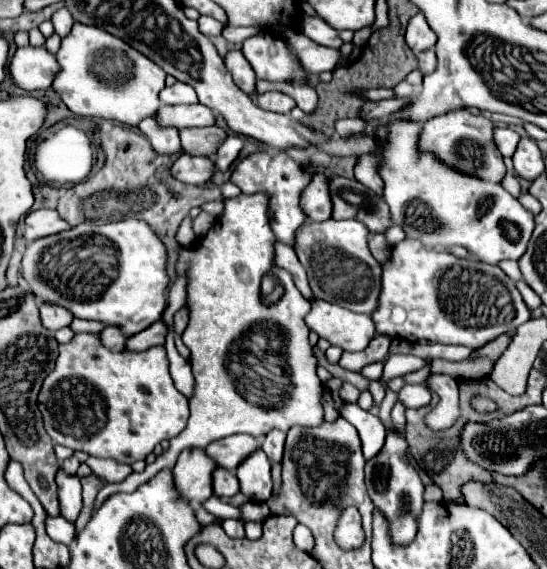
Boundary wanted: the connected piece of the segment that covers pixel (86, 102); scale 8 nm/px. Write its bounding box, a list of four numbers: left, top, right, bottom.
[53,22,165,126]

